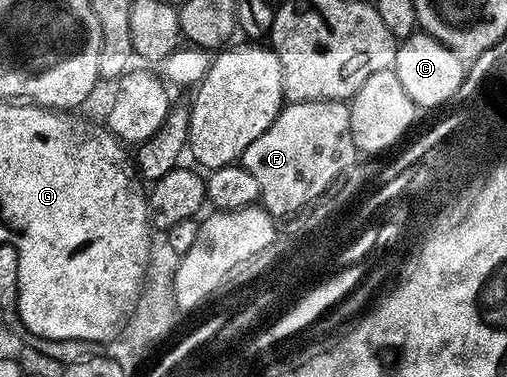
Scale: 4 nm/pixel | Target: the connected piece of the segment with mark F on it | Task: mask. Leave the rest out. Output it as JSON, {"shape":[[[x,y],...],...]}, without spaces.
{"shape":[[[296,101],[288,104],[278,119],[245,151],[241,164],[253,174],[261,186],[261,205],[272,217],[279,219],[283,201],[311,197],[311,193],[295,193],[295,173],[299,173],[299,157],[315,145],[331,141],[331,149],[352,149],[355,140],[351,134],[351,107],[346,101]]]}

